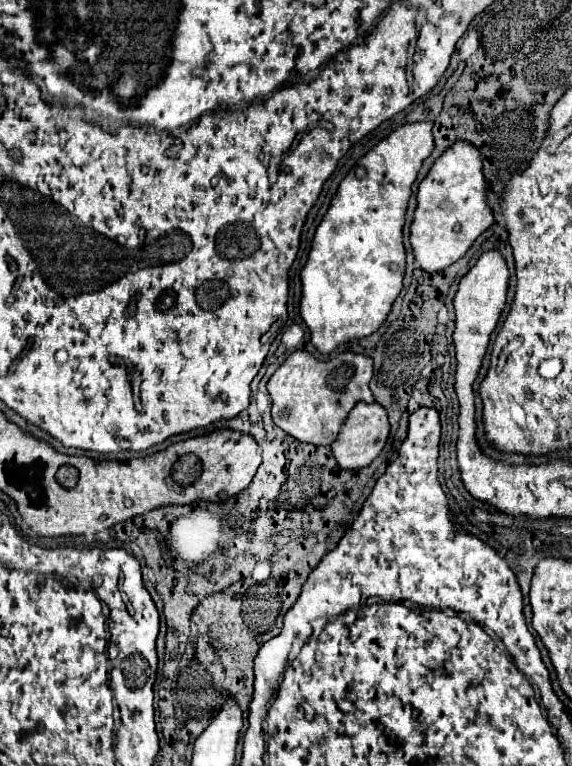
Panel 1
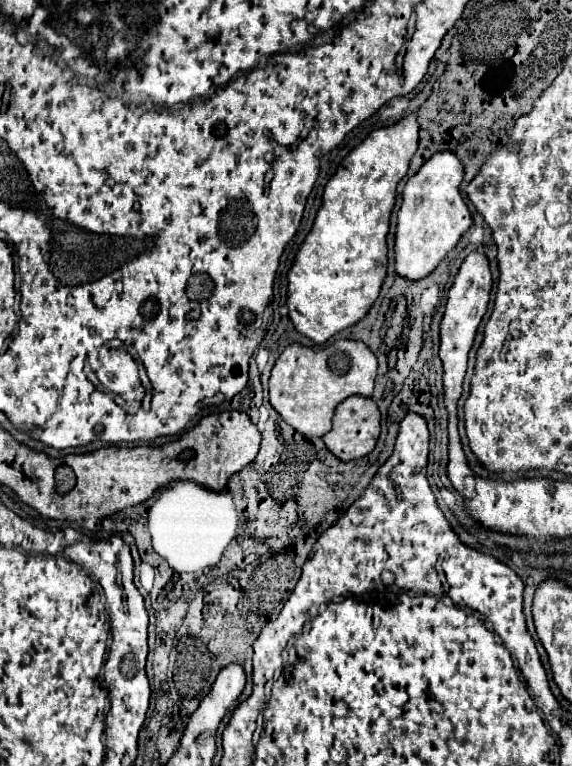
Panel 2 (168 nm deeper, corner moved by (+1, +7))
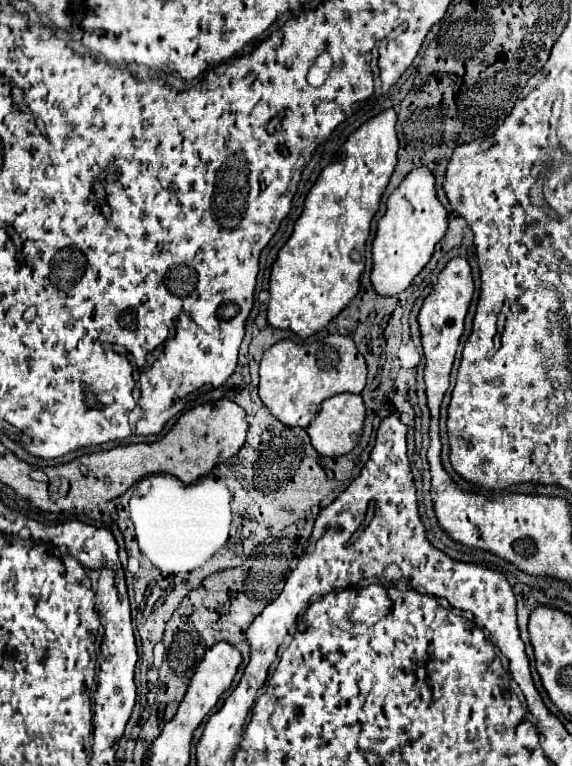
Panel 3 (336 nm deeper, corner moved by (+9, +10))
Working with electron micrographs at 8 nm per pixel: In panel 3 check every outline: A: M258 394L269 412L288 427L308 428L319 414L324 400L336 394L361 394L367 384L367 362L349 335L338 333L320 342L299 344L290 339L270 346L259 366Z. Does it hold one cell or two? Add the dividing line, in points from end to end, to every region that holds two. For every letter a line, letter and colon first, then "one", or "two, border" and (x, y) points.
A: one

